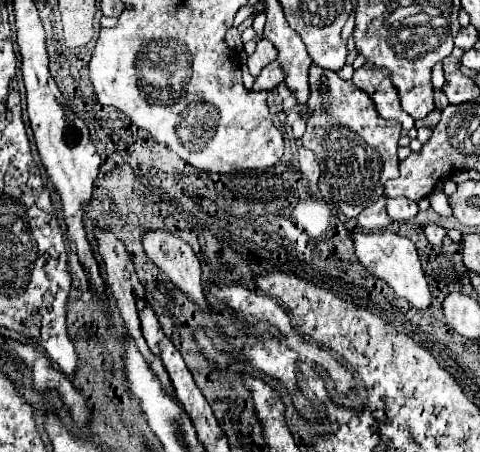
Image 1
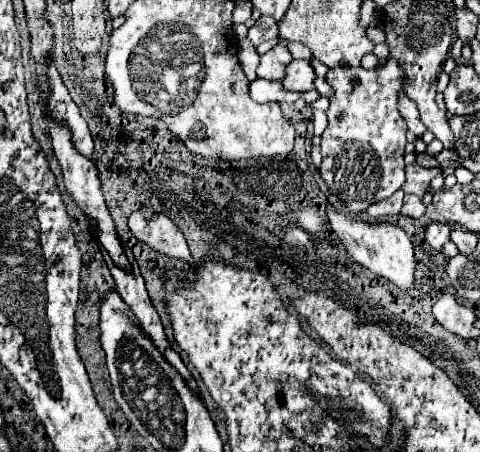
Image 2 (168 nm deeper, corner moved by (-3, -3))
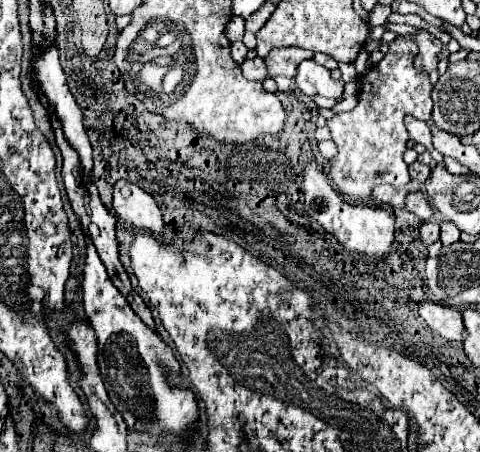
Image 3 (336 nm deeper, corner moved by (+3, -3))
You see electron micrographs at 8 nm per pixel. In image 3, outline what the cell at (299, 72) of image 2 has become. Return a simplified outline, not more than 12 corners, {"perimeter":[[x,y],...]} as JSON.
{"perimeter":[[316,61],[298,65],[296,85],[304,95],[338,99],[344,81]]}

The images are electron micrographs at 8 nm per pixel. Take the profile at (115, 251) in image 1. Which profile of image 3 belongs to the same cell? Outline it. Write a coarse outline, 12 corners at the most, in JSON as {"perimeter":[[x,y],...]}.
{"perimeter":[[50,45],[34,65],[42,93],[52,101],[84,175],[92,175],[92,147]]}

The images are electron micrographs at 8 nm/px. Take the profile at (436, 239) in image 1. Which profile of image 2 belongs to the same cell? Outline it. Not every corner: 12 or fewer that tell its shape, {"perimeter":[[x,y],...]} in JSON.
{"perimeter":[[444,223],[426,227],[426,241],[432,249],[442,249],[450,239],[450,227]]}

